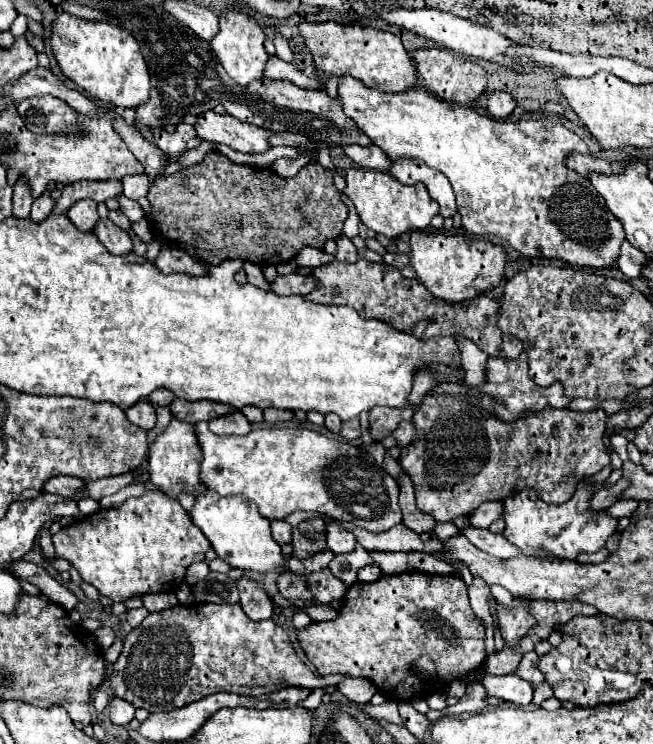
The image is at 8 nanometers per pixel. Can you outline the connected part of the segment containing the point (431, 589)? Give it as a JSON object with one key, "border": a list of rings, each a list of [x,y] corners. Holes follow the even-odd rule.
{"border":[[[403,572],[403,574],[393,574],[393,576],[381,576],[379,580],[375,582],[355,582],[347,588],[343,600],[341,600],[341,608],[339,608],[339,616],[333,620],[333,622],[313,622],[309,628],[305,628],[303,632],[299,632],[299,644],[305,652],[305,656],[315,664],[317,672],[321,676],[329,676],[329,674],[345,674],[345,676],[351,676],[351,678],[367,678],[371,680],[371,684],[377,688],[379,694],[383,694],[387,700],[393,700],[393,702],[411,702],[413,698],[421,698],[421,696],[427,696],[427,691],[433,690],[445,690],[449,682],[443,682],[445,678],[461,678],[465,674],[471,674],[471,672],[479,672],[485,664],[485,658],[487,658],[487,652],[485,652],[485,628],[483,624],[477,620],[477,616],[473,614],[471,606],[469,606],[469,598],[467,598],[467,584],[463,582],[463,578],[459,578],[459,574],[453,574],[453,576],[433,576],[433,574],[421,574],[421,572]],[[421,656],[427,656],[435,662],[435,676],[433,680],[425,679],[415,670],[415,662],[421,658]]]}

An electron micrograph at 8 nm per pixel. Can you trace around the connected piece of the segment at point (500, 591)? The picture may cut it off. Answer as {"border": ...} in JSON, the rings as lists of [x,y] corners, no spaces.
{"border":[[[491,586],[491,594],[495,598],[495,602],[499,602],[501,606],[505,608],[511,608],[513,606],[513,594],[501,586]]]}

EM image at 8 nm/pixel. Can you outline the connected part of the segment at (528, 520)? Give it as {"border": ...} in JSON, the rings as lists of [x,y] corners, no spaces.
{"border":[[[579,482],[579,488],[577,488],[575,496],[573,496],[569,502],[559,504],[559,506],[547,504],[547,502],[539,500],[539,498],[535,496],[535,492],[519,492],[519,496],[511,496],[511,500],[505,500],[505,502],[503,502],[503,504],[505,504],[503,520],[505,520],[505,524],[507,524],[503,534],[507,536],[507,540],[513,540],[513,544],[517,544],[517,546],[523,550],[523,554],[527,554],[527,556],[529,556],[535,548],[547,548],[547,552],[551,552],[553,556],[557,556],[557,558],[567,558],[567,560],[575,560],[579,552],[597,552],[601,546],[605,546],[605,540],[617,530],[617,520],[615,520],[615,518],[607,516],[605,512],[595,512],[595,514],[589,512],[591,494],[593,494],[597,488],[601,488],[601,484],[595,486],[595,488],[591,488],[591,486],[587,486],[585,482]]]}

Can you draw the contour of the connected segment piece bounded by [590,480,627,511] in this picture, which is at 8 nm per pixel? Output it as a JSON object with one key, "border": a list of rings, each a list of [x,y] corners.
{"border":[[[619,480],[617,484],[614,484],[611,487],[603,488],[596,491],[590,502],[590,508],[592,511],[601,511],[607,509],[607,507],[615,504],[619,492],[627,486],[627,480]]]}

